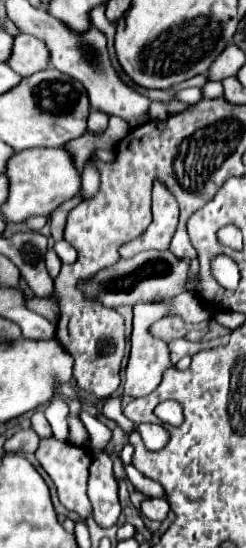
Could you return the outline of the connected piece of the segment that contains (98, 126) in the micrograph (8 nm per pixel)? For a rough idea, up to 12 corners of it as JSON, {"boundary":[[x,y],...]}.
{"boundary":[[90,112],[88,128],[102,132],[108,126],[104,112]]}

